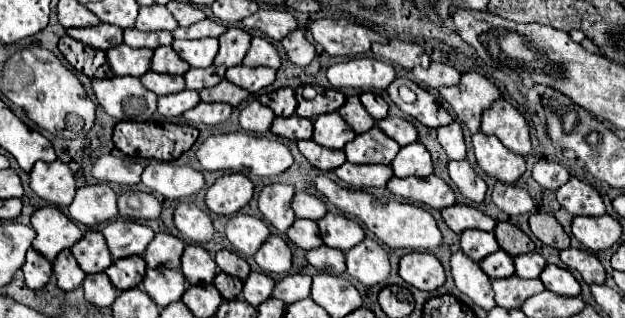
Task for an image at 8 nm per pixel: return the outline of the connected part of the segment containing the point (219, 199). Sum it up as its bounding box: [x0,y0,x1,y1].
[207,174,253,214]

